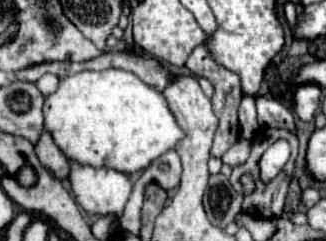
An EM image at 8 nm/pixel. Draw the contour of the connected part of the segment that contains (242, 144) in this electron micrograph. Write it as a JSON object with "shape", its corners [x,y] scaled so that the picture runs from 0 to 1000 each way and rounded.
{"shape":[[[730,577],[724,602],[712,602],[712,618],[699,618],[681,643],[681,668],[706,693],[730,693],[761,660],[761,643],[767,643],[767,593],[755,577]]]}

